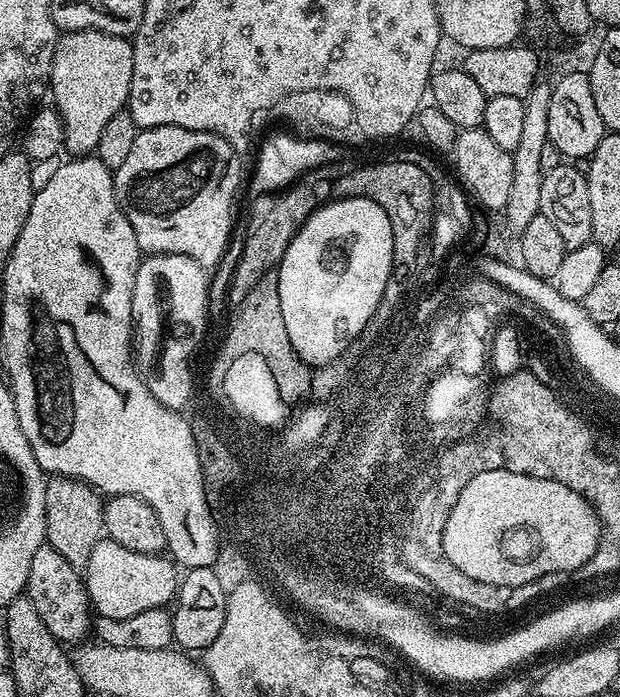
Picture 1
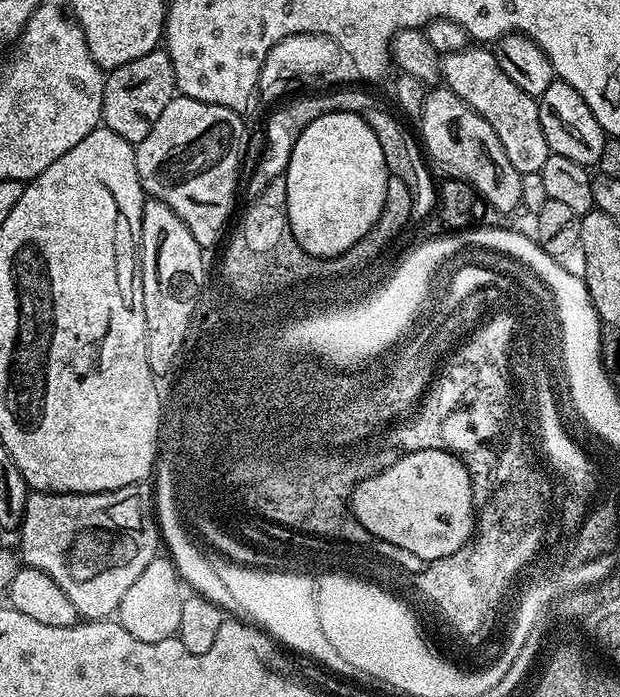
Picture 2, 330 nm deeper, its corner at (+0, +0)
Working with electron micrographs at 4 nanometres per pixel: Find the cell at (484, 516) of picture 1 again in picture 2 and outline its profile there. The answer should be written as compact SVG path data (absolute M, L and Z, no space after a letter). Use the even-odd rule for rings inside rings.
M426 449L418 450L417 452L407 452L404 455L394 461L390 467L384 468L380 472L369 475L356 484L352 497L350 499L350 512L351 515L356 517L356 521L359 522L361 529L370 535L376 536L377 541L384 541L386 543L393 543L394 546L404 547L406 550L410 550L413 554L426 561L435 562L438 559L442 559L444 556L454 554L463 544L468 543L472 538L474 531L474 504L472 506L472 484L474 484L473 477L469 475L469 465L465 463L460 456L450 452L443 452L441 449Z

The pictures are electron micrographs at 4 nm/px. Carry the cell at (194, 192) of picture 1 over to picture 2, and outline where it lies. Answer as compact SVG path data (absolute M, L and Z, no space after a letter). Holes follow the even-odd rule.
M178 94L158 114L158 122L150 126L150 134L135 145L138 178L145 193L166 202L186 222L186 230L194 234L194 242L205 250L216 247L221 225L233 219L236 179L244 160L244 119L241 113L226 110L226 106Z

